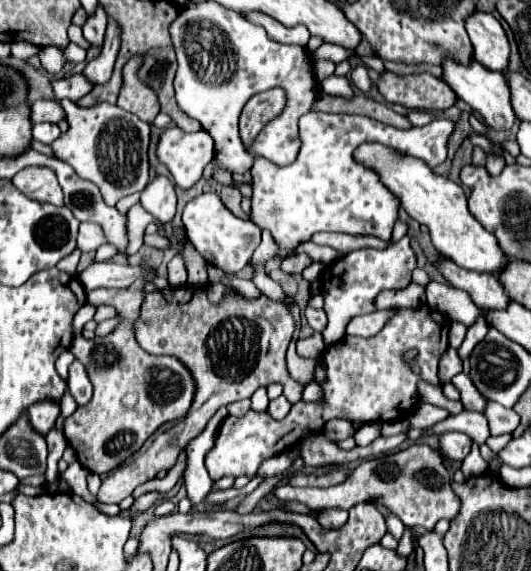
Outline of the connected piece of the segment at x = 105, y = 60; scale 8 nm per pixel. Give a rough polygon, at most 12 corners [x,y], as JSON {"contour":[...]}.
{"contour":[[108,18],[104,46],[86,64],[82,76],[90,84],[106,84],[120,48],[120,28]]}

